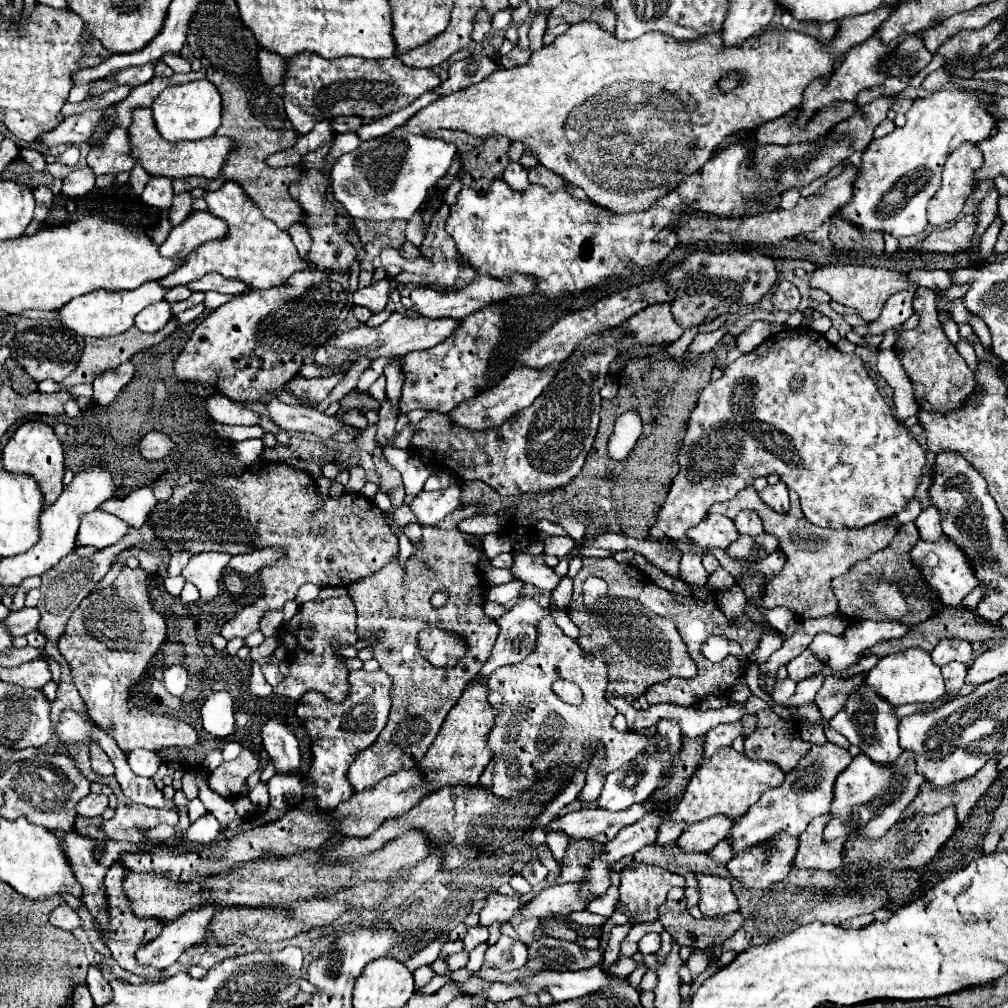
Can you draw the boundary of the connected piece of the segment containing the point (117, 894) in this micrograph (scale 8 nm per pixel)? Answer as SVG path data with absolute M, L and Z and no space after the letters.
M115 862L109 870L107 870L107 876L103 880L105 884L105 898L107 898L107 912L109 912L109 924L107 926L101 926L99 922L95 922L95 930L99 932L101 940L107 944L107 948L111 950L113 958L117 960L117 964L127 970L127 972L133 972L133 974L139 974L139 976L145 976L149 982L161 982L163 978L159 976L161 970L155 970L155 968L147 968L147 966L139 966L137 960L135 960L135 952L139 946L147 944L149 940L153 940L161 928L165 926L165 922L159 922L159 920L143 920L143 918L137 918L133 916L131 908L129 908L129 900L127 896L123 894L123 876L125 876L125 868Z

